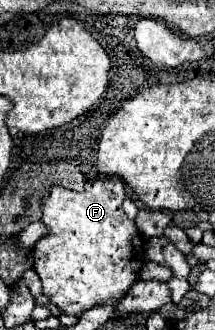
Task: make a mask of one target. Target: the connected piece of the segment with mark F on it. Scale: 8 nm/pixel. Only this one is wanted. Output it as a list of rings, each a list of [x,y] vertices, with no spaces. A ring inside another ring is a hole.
[[[117,176],[97,178],[85,184],[83,192],[67,190],[63,186],[51,186],[49,196],[41,200],[41,222],[45,224],[47,234],[33,246],[33,268],[43,280],[43,294],[65,314],[83,314],[97,304],[119,300],[123,292],[137,282],[139,270],[143,266],[143,238],[135,222],[125,216],[123,200],[125,184]]]

